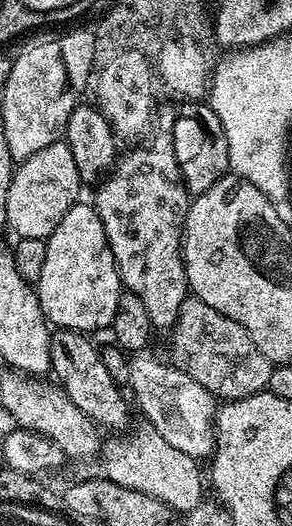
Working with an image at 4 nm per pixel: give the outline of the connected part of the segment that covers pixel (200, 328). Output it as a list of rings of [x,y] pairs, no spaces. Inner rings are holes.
[[[186,298],[168,336],[168,359],[173,367],[195,378],[195,382],[199,382],[199,386],[206,388],[215,398],[225,402],[241,400],[244,396],[253,396],[268,389],[274,365],[270,364],[259,346],[251,342],[251,334],[247,334],[239,322],[231,322],[227,314],[211,310],[207,302]]]

